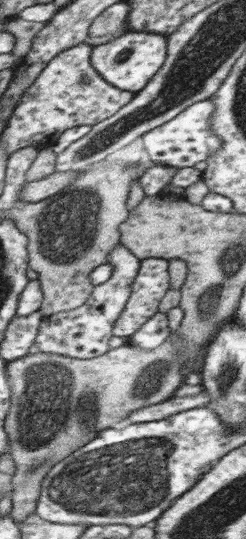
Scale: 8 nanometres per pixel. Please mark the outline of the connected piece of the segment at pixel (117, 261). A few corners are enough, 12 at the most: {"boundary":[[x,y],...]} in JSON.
{"boundary":[[111,252],[111,280],[79,310],[47,316],[39,352],[95,360],[131,296],[141,260]]}

